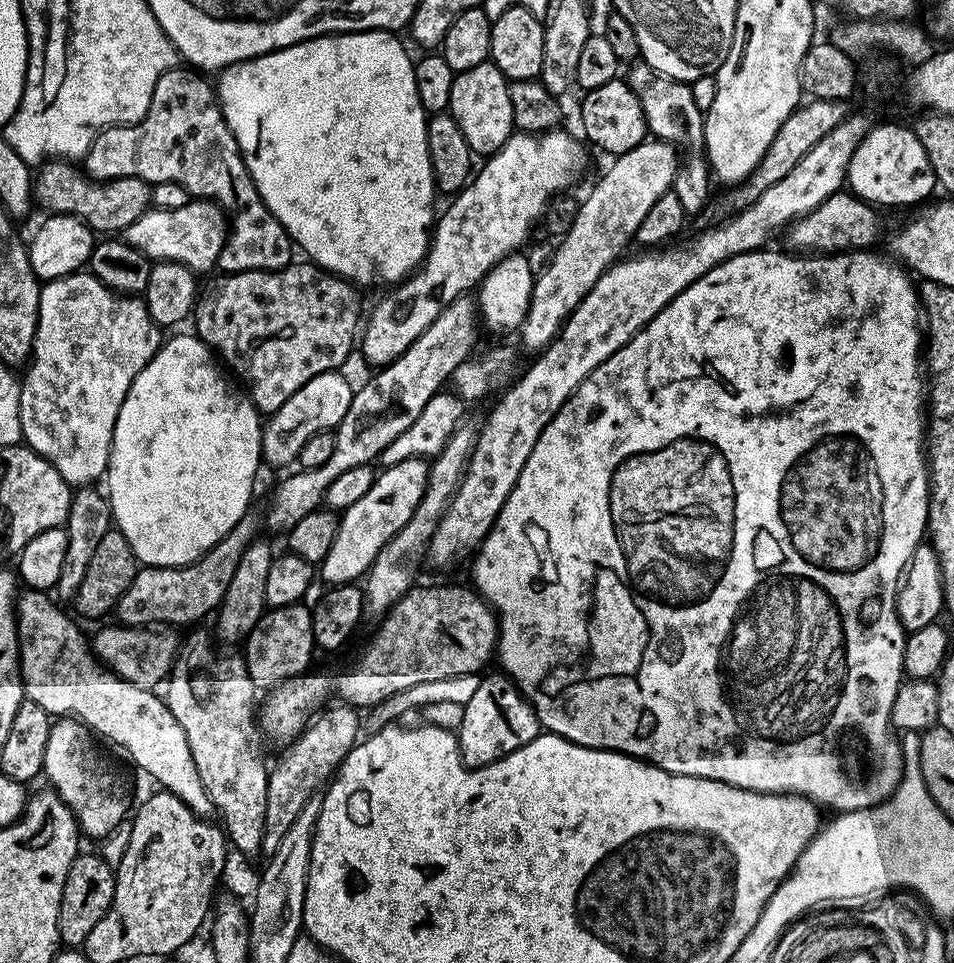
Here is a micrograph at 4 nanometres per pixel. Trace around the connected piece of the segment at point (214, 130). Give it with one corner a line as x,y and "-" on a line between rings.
173,66
160,75
158,78
158,86
154,86
154,94
150,98
150,110
146,110
146,114
136,124
117,124
110,128
105,128
96,133
94,142
90,146
90,150
82,158
82,168
87,175
93,180
105,181
114,180
118,176
137,176
148,181
149,184
161,184
162,182
178,182
190,194
204,198
208,193
208,180
244,180
249,179
248,167
244,165
244,153
240,151
238,142
234,138
234,134
230,130
230,126
226,122
226,118
220,113
220,102
216,98
216,89
211,83
207,84
203,80
199,71
193,70
191,67

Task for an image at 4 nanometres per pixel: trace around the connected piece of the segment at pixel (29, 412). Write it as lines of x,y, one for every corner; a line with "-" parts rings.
87,270
47,281
40,289
38,330
32,358
20,385
20,434
23,443
50,461
67,484
95,485
95,480
99,476
101,479
108,471
118,410
122,410
122,402
134,378
138,378
146,362
154,358
161,343
162,329
148,317
143,299
113,292

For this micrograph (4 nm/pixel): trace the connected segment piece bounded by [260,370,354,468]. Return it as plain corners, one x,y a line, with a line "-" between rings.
337,370
318,374
318,378
310,378
298,394
290,394
286,402
278,411
271,413
267,417
266,423
262,428
260,437
260,451
262,460
265,465
273,464
274,467
280,468
283,464
288,464
297,459
314,434
334,430
346,418
346,410
350,410
350,402
354,391
354,384
344,377
343,371

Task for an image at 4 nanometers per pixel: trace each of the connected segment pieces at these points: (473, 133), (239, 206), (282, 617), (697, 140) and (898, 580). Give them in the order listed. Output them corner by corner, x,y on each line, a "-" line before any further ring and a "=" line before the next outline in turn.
485,62
465,72
456,73
454,86
450,86
450,102
447,111
451,112
462,138
477,157
487,158
508,141
514,131
512,111
510,110
509,79
502,75
498,66
=
220,188
216,196
214,195
214,200
230,217
228,240
216,259
216,268
221,273
277,272
293,263
292,239
288,236
288,231
280,225
278,218
274,218
272,211
265,206
256,188
=
303,603
265,611
254,630
243,641
242,655
250,678
260,690
271,690
286,680
309,671
312,660
312,614
=
643,62
633,63
629,68
632,69
626,73
626,79
638,102
642,102
642,114
648,123
649,133
681,153
699,153
704,146
704,113
698,110
691,87
685,81
671,80
=
761,250
761,251
758,251
758,252
747,252
747,253
746,253
746,254
738,254
738,255
737,255
737,256
731,256
731,258
729,258
729,260
723,260
723,262
722,262
722,263
721,263
721,264
719,264
719,265
718,265
718,266
714,266
714,267
713,267
713,268
711,268
711,269
710,269
710,270
709,270
709,271
708,271
708,272
707,272
707,273
706,273
706,275
704,275
704,276
703,276
703,277
702,277
702,278
698,278
698,279
697,279
697,280
696,280
696,281
694,281
694,283
693,283
693,284
692,284
692,285
691,285
691,286
689,286
689,288
687,288
687,289
686,289
686,290
682,290
682,291
681,291
681,292
680,292
680,293
679,293
679,294
677,294
677,295
676,295
676,297
675,297
675,298
673,298
673,300
672,300
672,301
671,301
671,302
670,302
670,303
668,303
668,305
666,305
666,307
665,307
665,308
664,308
664,309
662,309
662,310
661,310
661,311
660,311
660,313
659,313
659,314
657,314
657,316
655,316
655,317
654,317
654,318
653,318
653,319
652,319
652,321
651,321
651,322
649,322
649,323
648,323
648,324
647,324
647,325
646,325
646,327
645,327
645,328
641,328
641,329
640,329
640,331
639,331
639,332
637,332
637,333
636,333
636,335
634,335
634,336
632,336
632,337
631,337
631,338
630,338
630,342
626,342
626,343
625,343
625,344
624,344
624,345
622,345
622,346
621,346
621,347
620,347
620,349
619,349
619,350
617,350
617,352
615,352
615,353
614,353
614,354
610,354
610,358
606,358
606,362
602,362
602,363
601,363
601,364
600,364
600,365
598,365
598,367
597,367
597,368
595,368
595,370
593,370
593,372
591,372
591,374
589,374
589,375
588,375
588,377
586,377
586,379
584,379
584,381
583,381
583,382
582,382
582,383
580,383
580,385
579,385
579,386
578,386
578,387
577,387
577,388
575,388
575,390
574,390
574,391
573,391
573,392
572,392
572,396
571,396
571,398
570,398
570,399
569,399
569,400
568,400
568,401
566,401
566,403
564,403
564,404
563,404
563,406
561,406
561,407
560,407
560,409
559,409
559,410
558,410
558,414
557,414
557,415
556,415
556,416
553,416
553,417
552,417
552,421
550,421
550,422
549,422
549,424
548,424
548,425
547,425
547,426
546,426
546,430
542,430
542,434
541,434
541,435
540,435
540,437
539,437
539,438
538,438
538,442
534,442
534,450
530,450
530,458
526,458
526,466
522,466
522,474
518,474
518,482
514,482
514,490
510,490
510,494
509,494
509,495
508,495
508,497
507,497
507,498
506,498
506,502
505,502
505,503
504,503
504,505
503,505
503,506
502,506
502,510
501,510
501,511
500,511
500,513
498,513
498,514
497,514
497,515
496,515
496,520
495,520
495,522
494,522
494,523
492,523
492,529
490,529
490,530
489,530
489,532
488,532
488,535
487,535
487,536
485,536
485,537
484,537
484,539
483,539
483,540
481,540
481,541
480,541
480,543
479,543
479,545
478,545
478,551
477,551
477,552
476,552
476,553
475,553
475,556
476,556
476,555
477,555
477,556
476,556
476,561
474,561
474,562
473,562
473,564
472,564
472,580
473,580
473,582
472,582
472,581
471,581
471,583
472,583
472,584
473,584
473,585
474,585
474,588
475,588
475,591
476,591
476,592
477,592
477,593
478,593
478,595
479,595
479,597
480,597
480,599
481,599
481,600
484,600
484,601
485,601
485,602
487,602
487,603
488,603
488,605
489,605
489,606
491,606
491,607
492,607
492,608
493,608
493,610
495,610
495,611
496,611
496,612
497,612
497,613
498,613
498,660
499,660
499,656
500,656
500,664
501,664
501,666
502,666
502,667
504,667
504,668
501,668
501,669
503,669
503,671
504,671
504,672
505,672
505,673
507,673
507,675
509,675
509,676
511,676
511,677
512,677
512,680
513,680
513,682
514,682
514,683
515,683
515,684
516,684
516,686
517,686
517,688
519,688
519,690
520,690
520,692
521,692
521,694
522,694
522,695
523,695
523,696
524,696
524,697
526,697
526,699
527,699
527,700
529,700
529,701
530,701
530,703
532,703
532,709
533,709
533,710
535,710
535,711
536,711
536,716
537,716
537,717
538,717
538,719
539,719
539,720
540,720
540,727
541,727
541,729
543,729
543,731
544,731
544,732
552,732
552,733
554,733
554,734
555,734
555,735
556,735
556,736
561,736
561,737
562,737
562,738
566,738
566,739
567,739
567,740
569,740
569,741
570,741
570,742
574,742
574,743
575,743
575,744
581,744
581,745
582,745
582,746
586,746
586,747
587,747
587,748
607,748
607,749
608,749
608,751
609,751
609,752
625,752
625,753
626,753
626,755
628,755
628,756
635,756
635,757
636,757
636,759
638,759
638,760
642,760
642,761
645,761
645,762
647,762
647,763
650,763
650,764
657,764
657,765
658,765
658,767
660,767
660,768
661,768
661,769
662,769
662,770
666,770
666,771
667,771
667,772
673,772
673,773
674,773
674,774
678,774
678,775
679,775
679,776
701,776
701,777
702,777
702,778
706,778
706,779
707,779
707,780
721,780
721,781
722,781
722,782
726,782
726,783
727,783
727,784
729,784
729,785
730,785
730,786
738,786
738,787
739,787
739,788
745,788
745,789
746,789
746,790
754,790
754,791
755,791
755,792
787,792
787,793
789,793
789,794
791,794
791,795
794,795
794,796
805,796
805,797
806,797
806,798
807,798
807,799
808,799
808,800
813,800
813,801
814,801
814,802
815,802
815,804
817,804
817,805
818,805
818,806
819,806
819,807
820,807
820,808
821,808
821,809
824,809
824,810
827,810
827,808
833,808
833,810
834,810
834,811
833,811
833,813
836,813
836,814
839,814
839,813
842,813
842,812
853,812
853,811
854,811
854,810
862,810
862,809
863,809
863,808
873,808
873,807
874,807
874,806
875,806
875,804
883,804
883,803
884,803
884,801
886,801
886,800
888,800
888,799
890,799
890,797
891,797
891,796
892,796
892,795
893,795
893,794
894,794
894,790
895,790
895,789
896,789
896,788
899,788
899,787
900,787
900,785
901,785
901,783
902,783
902,781
903,781
903,780
904,780
904,779
905,779
905,776
906,776
906,773
905,773
905,771
904,771
904,750
903,750
903,747
902,747
902,744
901,744
901,741
900,741
900,740
899,740
899,739
898,739
898,736
897,736
897,733
896,733
896,732
895,732
895,731
894,731
894,729
893,729
893,726
892,726
892,707
893,707
893,706
894,706
894,698
895,698
895,697
896,697
896,695
897,695
897,694
898,694
898,690
899,690
899,689
900,689
900,685
901,685
901,683
902,683
902,677
903,677
903,676
904,676
904,641
905,641
905,639
906,639
906,630
905,630
905,628
903,628
903,627
902,627
902,626
901,626
901,625
900,625
900,616
899,616
899,614
898,614
898,613
896,613
896,593
897,593
897,591
898,591
898,589
899,589
899,587
900,587
900,585
901,585
901,583
902,583
902,577
903,577
903,576
904,576
904,575
905,575
905,572
906,572
906,569
907,569
907,567
908,567
908,560
909,560
909,558
910,558
910,557
911,557
911,556
912,556
912,555
913,555
913,554
914,554
914,550
915,550
915,549
916,549
916,547
918,547
918,546
919,546
919,544
920,544
920,543
922,543
922,541
923,541
923,540
924,540
924,539
925,539
925,536
926,536
926,529
927,529
927,527
928,527
928,481
929,481
929,479
930,479
930,477
929,477
929,474
928,474
928,462
927,462
927,459
926,459
926,384
925,384
925,381
924,381
924,380
923,380
923,379
922,379
922,320
921,320
921,316
922,316
922,305
921,305
921,303
920,303
920,297
919,297
919,295
918,295
918,288
917,288
917,285
916,285
916,284
915,284
915,283
914,283
914,284
913,284
913,285
912,285
912,280
913,280
913,277
912,277
912,276
911,276
911,275
909,275
909,273
908,273
908,272
907,272
907,271
905,271
905,269
904,269
904,268
903,268
903,267
901,267
901,265
900,265
900,264
899,264
899,263
897,263
897,261
896,261
896,260
895,260
895,259
892,259
892,258
887,258
887,259
888,259
888,260
883,260
883,258
882,258
882,257
880,257
880,256
875,256
875,254
874,254
874,253
875,253
875,251
872,251
872,250
853,250
853,251
851,251
851,252
833,252
833,253
831,253
831,254
804,254
804,255
801,255
801,256
799,256
799,255
796,255
796,254
789,254
789,253
788,253
788,252
787,252
787,251
784,251
784,252
785,252
785,253
784,253
784,252
768,252
768,251
769,251
769,250

